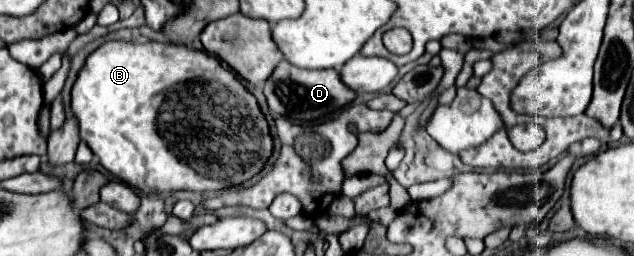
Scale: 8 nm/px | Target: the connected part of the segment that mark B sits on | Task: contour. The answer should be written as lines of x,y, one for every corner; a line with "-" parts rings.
111,40
93,50
83,68
77,74
77,80
71,88
71,110
73,116
79,122
79,136
81,140
91,148
91,152
99,158
101,166
109,170
113,176
119,180
139,188
141,192
173,192
173,190
195,190
195,192
207,192
207,190
223,190
231,186
239,186
247,180
251,180
267,162
273,150
273,138
269,134
269,126
265,122
265,116
261,114
257,100
253,94
247,92
247,88
235,78
235,74
227,68
221,66
221,62
203,52
203,50
193,50
187,46
179,44
169,44
169,42
127,42
127,40

